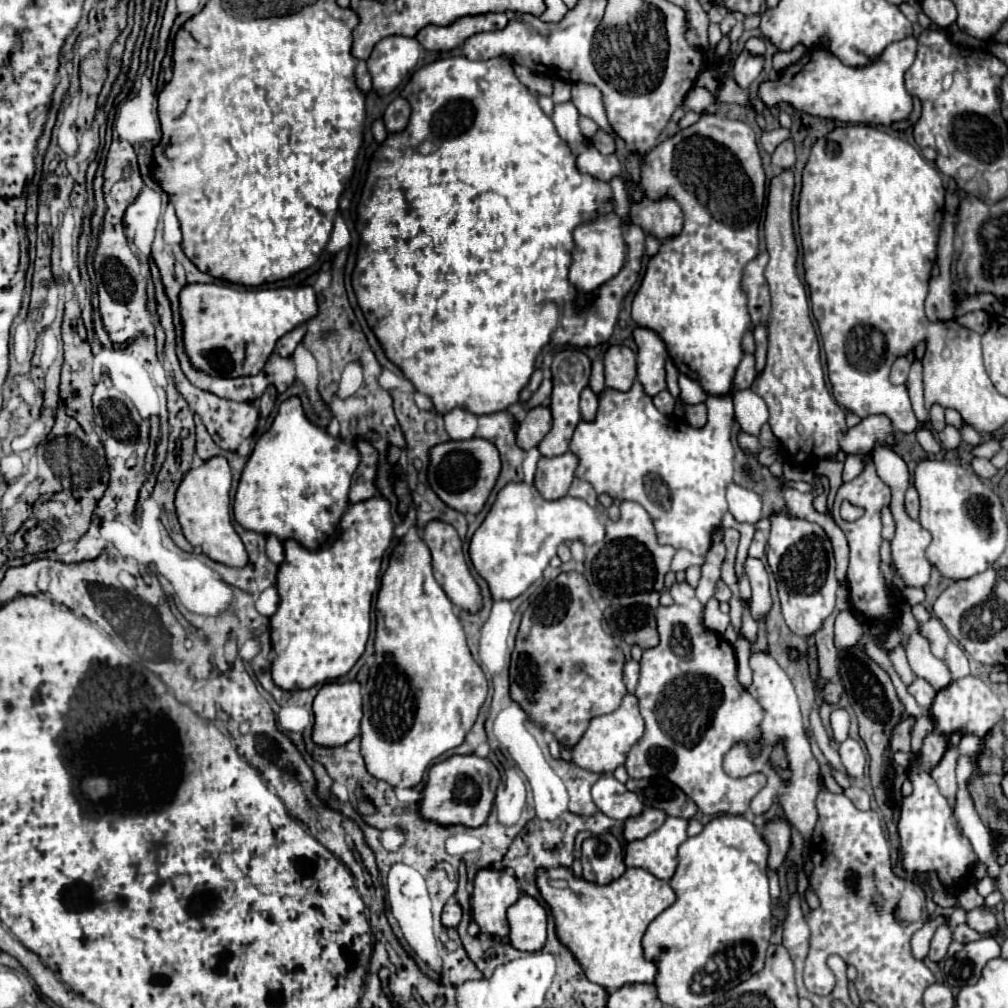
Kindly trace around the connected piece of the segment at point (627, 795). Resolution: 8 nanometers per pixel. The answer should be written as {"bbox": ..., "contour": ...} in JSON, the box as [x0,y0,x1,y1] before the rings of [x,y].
{"bbox":[591,775,643,819],"contour":[[[601,775],[591,791],[593,803],[611,819],[629,819],[643,813],[643,803],[613,775]]]}

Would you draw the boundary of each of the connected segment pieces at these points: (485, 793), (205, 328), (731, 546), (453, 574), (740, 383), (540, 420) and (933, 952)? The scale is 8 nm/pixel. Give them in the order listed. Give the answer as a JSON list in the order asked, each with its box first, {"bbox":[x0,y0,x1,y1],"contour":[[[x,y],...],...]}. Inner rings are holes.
[{"bbox":[419,755,499,827],"contour":[[[451,755],[429,769],[427,783],[419,801],[419,815],[421,819],[441,827],[481,827],[493,807],[497,783],[499,773],[489,759],[481,759],[477,755]]]},{"bbox":[179,283,317,377],"contour":[[[217,283],[185,285],[179,293],[183,345],[191,367],[213,377],[257,375],[279,337],[317,315],[313,287],[235,289]]]},{"bbox":[723,529,739,575],"contour":[[[725,529],[723,541],[725,541],[725,545],[727,545],[725,571],[731,575],[731,565],[735,563],[735,551],[737,551],[737,543],[739,543],[739,531],[735,531],[735,529]]]},{"bbox":[423,521,481,611],"contour":[[[429,521],[423,527],[423,541],[427,543],[427,547],[431,549],[433,555],[433,575],[437,579],[437,583],[443,587],[443,591],[447,593],[447,597],[461,609],[465,611],[479,611],[481,609],[481,593],[479,593],[479,585],[475,583],[475,579],[469,573],[469,567],[465,563],[463,557],[463,547],[461,547],[461,539],[455,531],[453,525],[443,523],[443,521]]]},{"bbox":[731,353,757,393],"contour":[[[747,353],[747,355],[743,357],[743,361],[739,363],[737,371],[735,371],[731,393],[741,391],[741,389],[749,389],[755,377],[757,377],[757,371],[755,371],[755,357],[753,357],[751,353]]]},{"bbox":[517,407,551,449],"contour":[[[533,407],[527,411],[525,419],[517,427],[517,445],[521,449],[531,449],[541,443],[541,439],[549,433],[551,429],[551,413],[549,407]]]},{"bbox":[929,925,951,963],"contour":[[[939,925],[933,939],[931,939],[931,949],[929,949],[929,959],[939,963],[947,955],[947,947],[951,943],[951,929],[949,925]]]}]

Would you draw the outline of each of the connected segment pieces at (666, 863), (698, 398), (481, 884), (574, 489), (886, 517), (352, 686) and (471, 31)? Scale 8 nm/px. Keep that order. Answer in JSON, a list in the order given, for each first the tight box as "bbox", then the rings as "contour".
[{"bbox":[625,817,687,881],"contour":[[[667,817],[657,831],[627,845],[625,865],[641,867],[657,879],[669,881],[677,869],[677,847],[687,839],[687,825],[687,819]]]},{"bbox":[675,375,707,415],"contour":[[[679,375],[679,399],[677,399],[677,407],[675,407],[675,415],[679,415],[679,401],[681,405],[695,405],[701,402],[705,402],[707,395],[705,391],[701,389],[701,385],[685,375]]]},{"bbox":[473,869,519,937],"contour":[[[481,869],[475,877],[473,891],[473,921],[481,933],[507,937],[507,909],[519,899],[519,885],[507,871]]]},{"bbox":[569,479,599,507],"contour":[[[573,479],[571,487],[569,487],[569,495],[571,495],[571,497],[581,497],[581,499],[585,499],[591,507],[597,507],[597,505],[599,505],[599,503],[597,503],[597,493],[595,493],[595,489],[593,489],[587,481]]]},{"bbox":[881,509,895,541],"contour":[[[883,509],[881,521],[883,521],[883,539],[891,541],[893,539],[893,531],[895,531],[895,523],[893,523],[893,517],[891,517],[889,509]]]},{"bbox":[311,681,361,747],"contour":[[[345,681],[345,683],[327,683],[319,689],[315,701],[313,701],[313,731],[311,739],[313,743],[321,747],[339,747],[349,743],[359,733],[361,723],[361,687],[357,681]]]},{"bbox":[415,13,507,51],"contour":[[[483,13],[483,15],[465,15],[451,25],[427,25],[423,27],[415,39],[427,51],[451,51],[459,47],[467,37],[475,35],[477,31],[495,31],[505,27],[507,23],[505,13]]]}]

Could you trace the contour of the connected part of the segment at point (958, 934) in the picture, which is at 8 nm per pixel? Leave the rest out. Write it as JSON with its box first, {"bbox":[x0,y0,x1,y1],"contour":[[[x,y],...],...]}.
{"bbox":[953,925,981,943],"contour":[[[957,925],[955,929],[953,929],[953,939],[957,941],[957,943],[969,943],[969,941],[977,941],[981,935],[977,933],[977,931],[973,931],[971,927],[967,927],[967,925]]]}

